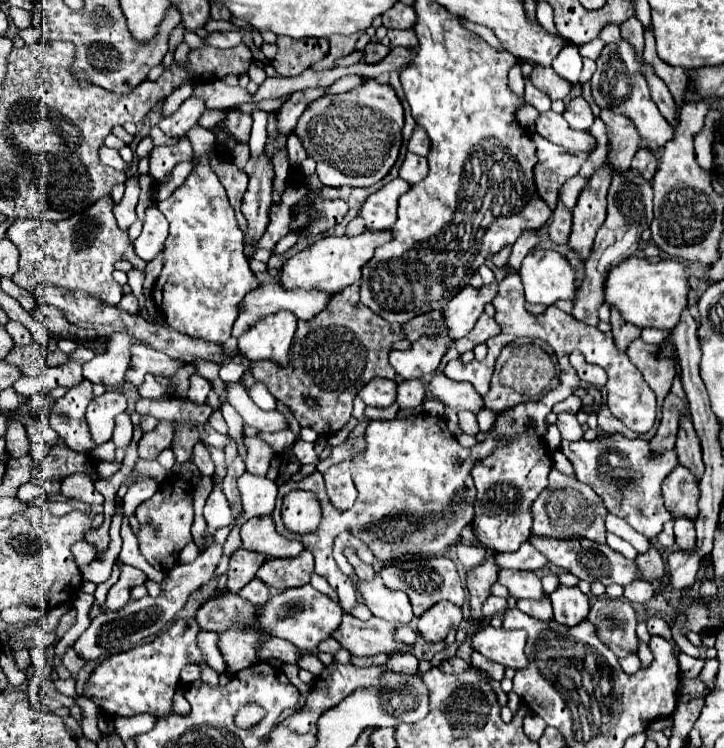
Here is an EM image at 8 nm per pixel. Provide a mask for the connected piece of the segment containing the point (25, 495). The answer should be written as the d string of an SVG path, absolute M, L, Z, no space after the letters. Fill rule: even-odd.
M27 482L27 484L23 484L17 492L19 492L19 498L23 498L23 500L31 502L33 498L37 498L37 496L41 494L41 488L39 488L39 486L35 486L33 482Z

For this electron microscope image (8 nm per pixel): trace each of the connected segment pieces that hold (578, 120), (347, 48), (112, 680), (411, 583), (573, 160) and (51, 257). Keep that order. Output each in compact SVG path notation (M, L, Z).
M577 96L573 98L567 108L565 108L565 120L569 122L571 128L575 130L589 130L591 124L593 124L593 112L591 112L591 106L587 104L587 100L583 96Z
M351 34L351 36L331 36L329 38L329 54L327 58L323 58L323 62L317 62L317 66L313 68L315 72L323 72L329 68L335 68L335 62L349 56L351 52L355 52L355 44L359 40L359 34Z
M179 618L151 644L135 646L127 652L103 660L87 680L83 694L93 696L95 704L109 716L135 716L143 712L157 718L167 716L169 712L173 712L173 696L181 682L179 672L183 670L183 666L205 664L203 652L197 646L197 634L199 626L193 618Z
M433 556L433 558L417 558L411 562L411 566L415 568L395 568L395 566L385 566L381 570L381 578L385 582L387 588L399 588L403 592L409 594L413 612L417 616L421 616L425 610L429 610L433 604L441 602L441 600L449 600L457 606L463 606L465 602L465 590L457 572L457 566L453 560L445 558L445 556Z
M539 134L531 136L537 146L537 164L535 164L535 186L539 190L539 196L547 202L547 206L555 208L557 204L557 190L561 184L575 176L583 162L589 158L587 154L571 154L563 150L561 146L555 146L553 142L547 142L545 138L539 138Z
M111 198L95 202L81 214L61 222L25 220L17 218L7 230L7 238L19 248L19 272L13 274L13 282L27 290L37 290L43 284L59 286L63 290L83 290L109 306L115 306L123 288L113 280L113 264L117 260L129 260L133 268L143 268L145 262L135 254L129 234L121 230L113 216Z

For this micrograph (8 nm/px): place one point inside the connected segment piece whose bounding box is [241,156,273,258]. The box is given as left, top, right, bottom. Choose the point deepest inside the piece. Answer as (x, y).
(258, 195)

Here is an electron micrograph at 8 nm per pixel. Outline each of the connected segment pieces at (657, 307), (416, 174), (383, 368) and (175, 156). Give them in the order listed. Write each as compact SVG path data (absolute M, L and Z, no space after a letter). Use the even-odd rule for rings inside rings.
M631 256L613 270L609 270L609 276L603 286L603 296L611 308L619 310L621 318L627 324L635 324L641 330L671 330L677 324L681 310L687 306L687 278L689 274L679 262L665 260L651 264L645 258Z
M407 152L401 168L399 168L399 176L403 180L407 180L409 184L415 184L419 180L423 180L427 176L427 158L423 156L415 156L413 152Z
M353 284L335 294L327 310L321 310L307 322L299 320L291 346L291 362L285 368L273 362L253 362L251 372L279 402L293 410L301 426L331 436L349 422L357 388L363 388L375 376L395 378L395 370L389 366L387 356L393 344L403 338L401 326L383 322L379 314L359 302L359 284ZM309 398L317 400L317 404L309 406Z
M181 138L181 142L175 146L157 146L157 148L153 148L153 152L149 156L149 162L151 162L149 174L157 182L165 182L171 168L175 168L179 162L191 160L191 156L193 156L193 150L191 150L191 144L187 138Z

